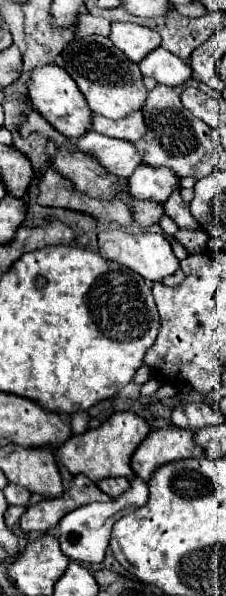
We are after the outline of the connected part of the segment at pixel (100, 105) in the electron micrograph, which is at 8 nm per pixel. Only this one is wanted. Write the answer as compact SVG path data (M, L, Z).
M74 37L74 41L62 51L62 59L64 69L74 77L96 115L104 115L108 119L124 119L126 115L144 107L148 89L142 83L138 65L122 55L122 51L118 51L108 37Z

